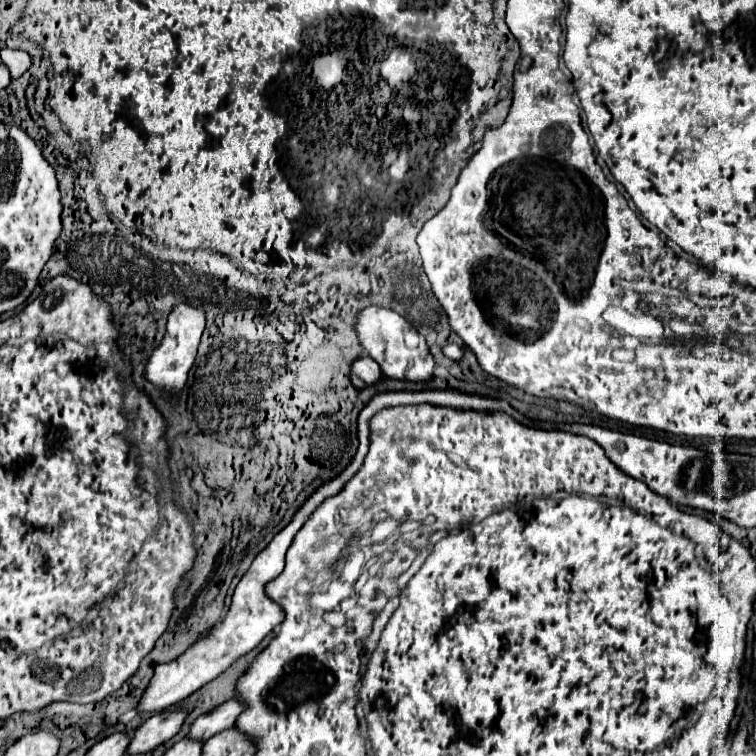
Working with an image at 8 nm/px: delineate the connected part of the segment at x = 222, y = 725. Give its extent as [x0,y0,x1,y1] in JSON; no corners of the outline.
[186,699,244,741]

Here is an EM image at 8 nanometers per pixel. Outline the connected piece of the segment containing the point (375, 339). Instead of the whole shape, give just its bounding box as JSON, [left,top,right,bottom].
[354,305,434,381]

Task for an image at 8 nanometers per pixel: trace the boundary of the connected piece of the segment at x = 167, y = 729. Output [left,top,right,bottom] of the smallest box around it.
[126,711,186,755]

